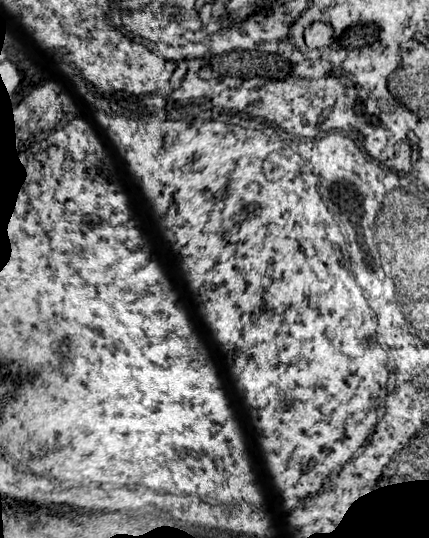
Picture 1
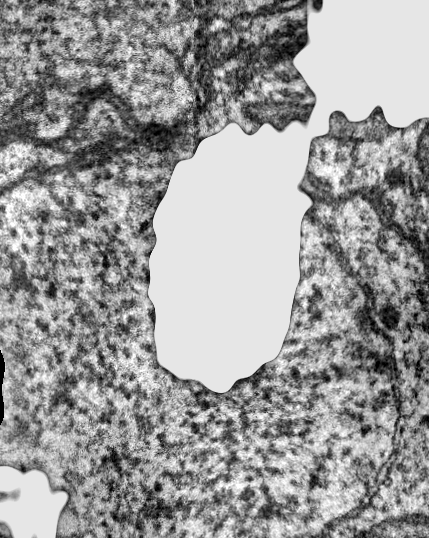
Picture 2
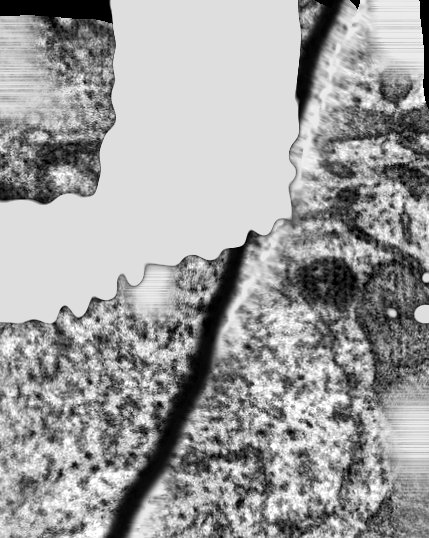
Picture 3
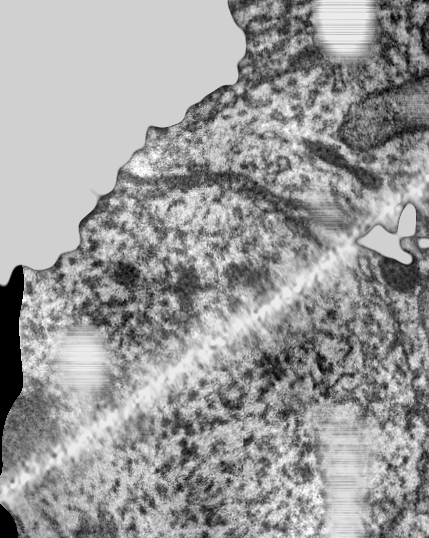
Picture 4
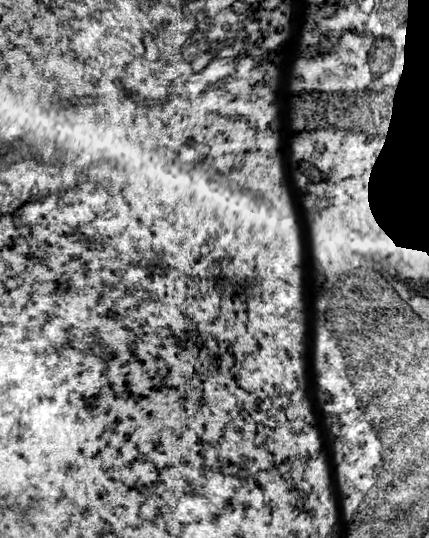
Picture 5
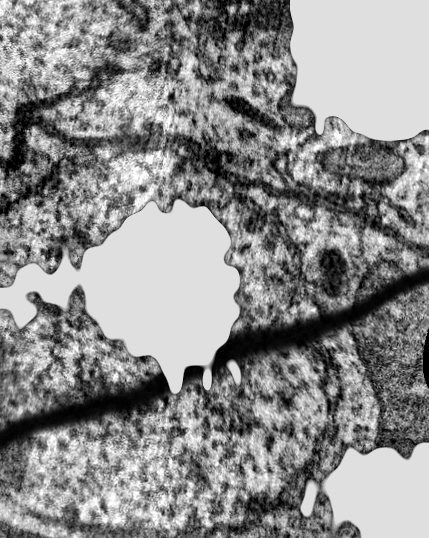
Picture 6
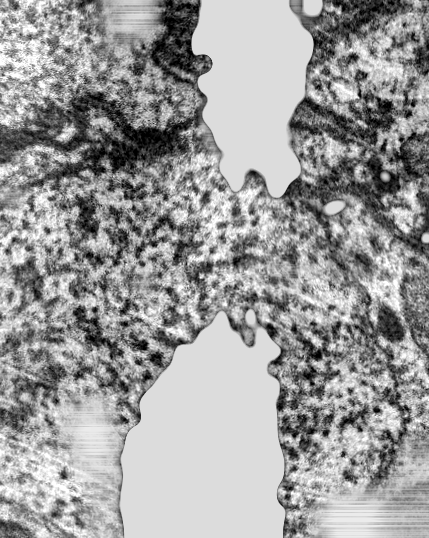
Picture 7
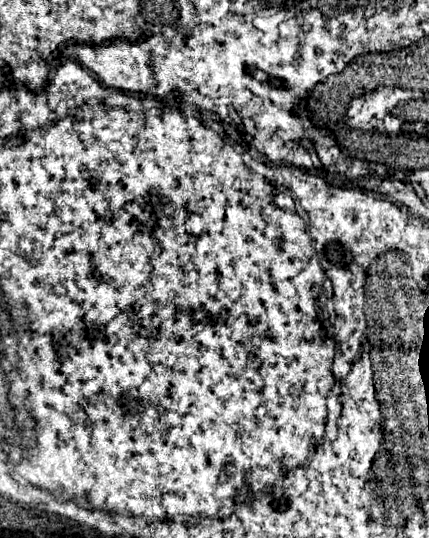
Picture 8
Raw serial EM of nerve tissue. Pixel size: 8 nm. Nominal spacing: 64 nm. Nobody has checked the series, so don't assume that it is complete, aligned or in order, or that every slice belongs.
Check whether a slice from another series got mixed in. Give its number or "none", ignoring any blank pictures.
none

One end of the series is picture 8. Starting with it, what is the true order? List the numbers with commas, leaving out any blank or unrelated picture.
8, 6, 4, 5, 3, 1, 7, 2

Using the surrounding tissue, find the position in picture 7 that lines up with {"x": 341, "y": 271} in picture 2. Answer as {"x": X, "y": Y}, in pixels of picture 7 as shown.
{"x": 341, "y": 272}

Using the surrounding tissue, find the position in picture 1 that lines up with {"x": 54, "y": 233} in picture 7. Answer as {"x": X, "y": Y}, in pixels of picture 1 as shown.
{"x": 66, "y": 191}

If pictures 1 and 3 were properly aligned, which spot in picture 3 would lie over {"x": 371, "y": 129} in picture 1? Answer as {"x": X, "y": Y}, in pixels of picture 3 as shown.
{"x": 361, "y": 209}

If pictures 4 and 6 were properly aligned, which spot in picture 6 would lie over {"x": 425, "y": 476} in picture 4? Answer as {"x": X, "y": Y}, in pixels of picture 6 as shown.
{"x": 339, "y": 430}

